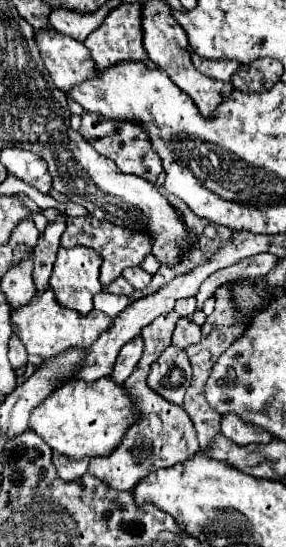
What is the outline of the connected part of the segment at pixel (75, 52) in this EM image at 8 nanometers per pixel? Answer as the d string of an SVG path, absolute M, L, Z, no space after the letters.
M43 30L35 34L35 40L41 48L45 68L61 92L67 94L81 82L101 74L83 42L63 36L57 30Z

